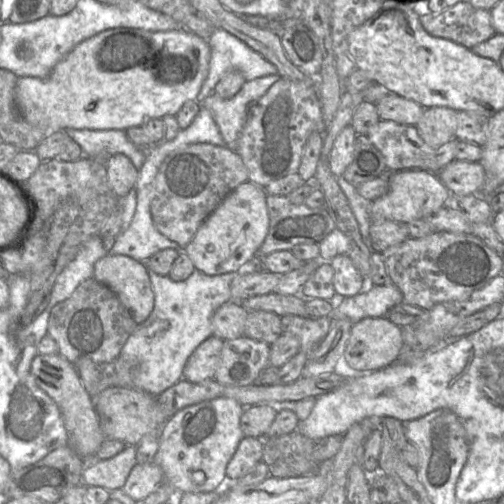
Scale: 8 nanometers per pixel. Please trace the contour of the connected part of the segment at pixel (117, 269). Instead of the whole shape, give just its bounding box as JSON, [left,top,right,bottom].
[93,254,154,325]

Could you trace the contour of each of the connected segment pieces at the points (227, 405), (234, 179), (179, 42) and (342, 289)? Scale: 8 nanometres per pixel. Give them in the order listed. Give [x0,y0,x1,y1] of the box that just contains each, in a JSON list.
[[154,397,244,493],[150,143,247,249],[15,29,210,132],[330,254,367,297]]

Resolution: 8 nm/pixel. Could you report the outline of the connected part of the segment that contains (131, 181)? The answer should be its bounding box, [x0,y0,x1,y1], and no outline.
[107,154,139,198]

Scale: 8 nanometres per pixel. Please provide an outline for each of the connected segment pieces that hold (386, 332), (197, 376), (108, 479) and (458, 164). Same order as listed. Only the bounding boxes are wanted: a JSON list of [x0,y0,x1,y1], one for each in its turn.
[[343,316,404,372],[183,335,224,383],[81,445,137,491],[435,159,485,196]]

